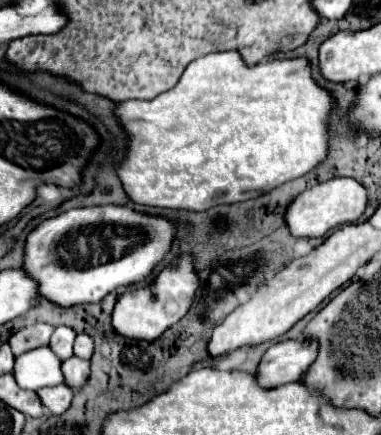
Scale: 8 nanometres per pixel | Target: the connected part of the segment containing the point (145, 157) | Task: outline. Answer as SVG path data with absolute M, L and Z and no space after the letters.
M227 50L227 52L213 52L203 58L197 58L189 64L189 68L183 72L179 84L163 94L159 94L153 100L125 100L117 104L115 114L119 116L121 124L127 128L131 134L131 144L129 144L129 154L123 160L119 168L119 178L123 182L125 192L129 194L131 200L145 204L145 206L161 206L161 208L187 208L187 210L207 210L217 204L233 204L233 202L243 202L251 200L255 196L261 196L263 192L269 192L289 180L295 180L299 176L305 176L309 170L317 168L321 162L327 160L329 156L329 120L333 110L337 108L337 100L333 92L321 88L313 74L311 74L311 62L307 58L267 58L261 60L259 64L243 64L245 60L241 58L239 52Z

